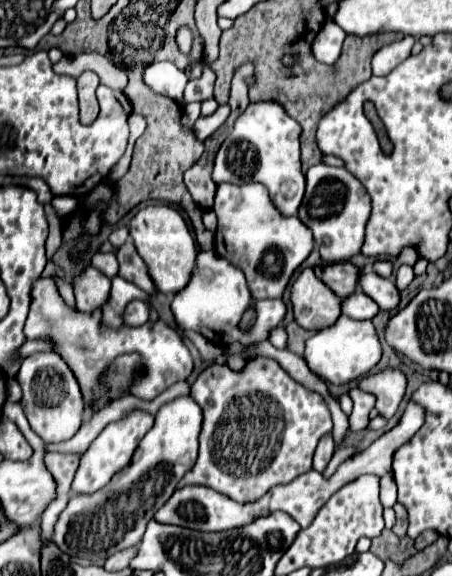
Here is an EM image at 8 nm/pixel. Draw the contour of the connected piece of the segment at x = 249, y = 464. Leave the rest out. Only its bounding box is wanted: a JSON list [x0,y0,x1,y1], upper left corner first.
[179,357,333,503]

